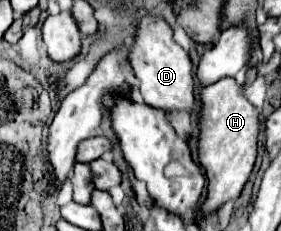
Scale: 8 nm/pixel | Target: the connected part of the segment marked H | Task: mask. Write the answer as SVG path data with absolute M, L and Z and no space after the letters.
M222 78L202 88L202 120L198 160L206 170L208 196L202 204L204 212L214 212L224 202L240 196L256 160L258 150L258 110L246 98L244 88L234 78Z

